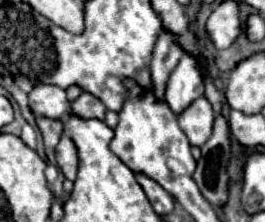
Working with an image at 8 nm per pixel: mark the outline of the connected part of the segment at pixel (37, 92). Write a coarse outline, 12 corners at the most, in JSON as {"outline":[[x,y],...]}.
{"outline":[[38,83],[30,91],[36,115],[62,119],[70,103],[66,91]]}

